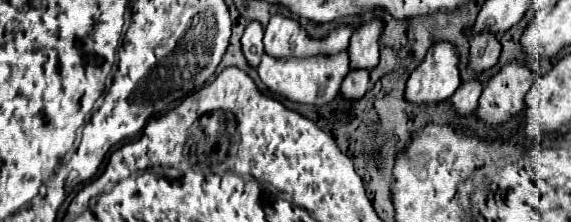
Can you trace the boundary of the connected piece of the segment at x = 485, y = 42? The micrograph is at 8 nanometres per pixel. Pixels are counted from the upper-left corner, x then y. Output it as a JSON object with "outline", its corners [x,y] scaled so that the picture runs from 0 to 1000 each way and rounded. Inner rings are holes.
{"outline":[[[832,153],[821,198],[825,198],[825,279],[821,279],[825,315],[846,324],[870,288],[877,234],[870,153]]]}

